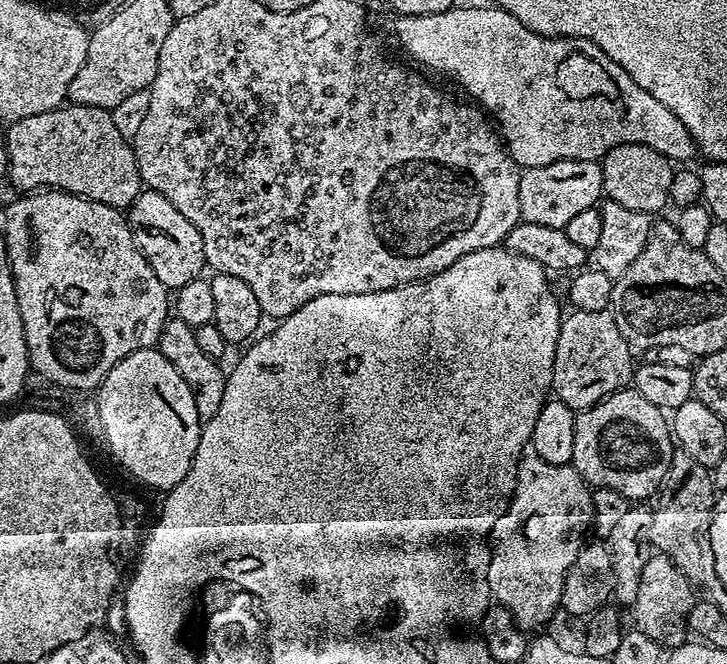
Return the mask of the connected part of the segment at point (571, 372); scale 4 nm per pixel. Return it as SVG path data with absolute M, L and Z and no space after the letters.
M572 310L560 322L560 333L554 354L551 391L555 399L566 402L573 410L593 408L599 400L605 400L614 392L619 392L633 379L633 349L622 338L618 322L611 311Z

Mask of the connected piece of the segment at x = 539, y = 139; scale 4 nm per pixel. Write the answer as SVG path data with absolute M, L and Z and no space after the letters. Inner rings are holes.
M453 6L445 12L430 12L427 16L397 15L395 19L401 46L422 63L448 76L456 76L457 82L473 96L469 97L498 125L503 143L521 169L546 166L555 160L599 161L619 144L645 144L673 162L691 161L688 159L694 153L694 141L683 122L654 98L654 94L638 86L594 42L581 36L535 32L518 22L514 14L495 6Z

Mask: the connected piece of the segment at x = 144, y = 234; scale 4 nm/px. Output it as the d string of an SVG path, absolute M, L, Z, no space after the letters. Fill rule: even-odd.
M142 190L126 215L132 225L136 245L144 251L144 257L150 262L158 282L162 282L165 288L175 290L186 286L186 282L201 279L203 272L200 271L206 268L202 234L171 201L160 192Z

